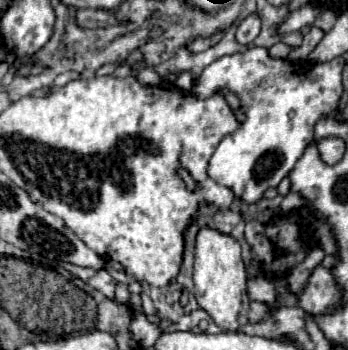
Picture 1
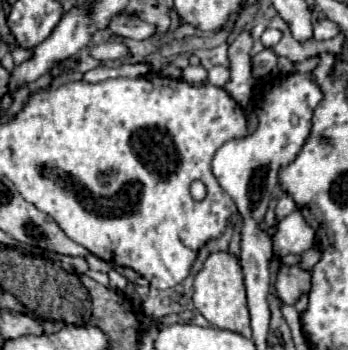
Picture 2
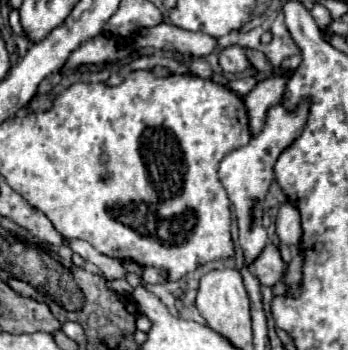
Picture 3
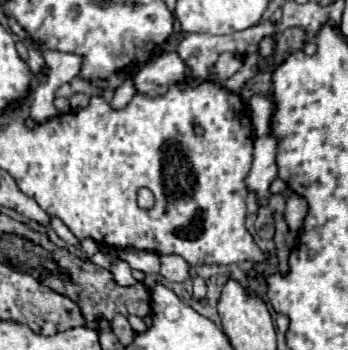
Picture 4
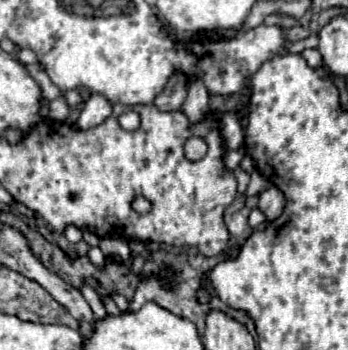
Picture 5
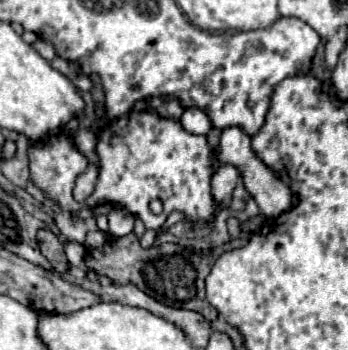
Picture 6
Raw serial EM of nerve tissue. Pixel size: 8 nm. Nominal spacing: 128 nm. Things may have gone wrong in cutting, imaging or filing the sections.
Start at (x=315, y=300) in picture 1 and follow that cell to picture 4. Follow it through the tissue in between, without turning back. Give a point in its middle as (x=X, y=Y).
(x=86, y=167)

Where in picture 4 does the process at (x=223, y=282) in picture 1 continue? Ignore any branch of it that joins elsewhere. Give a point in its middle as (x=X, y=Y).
(x=247, y=322)

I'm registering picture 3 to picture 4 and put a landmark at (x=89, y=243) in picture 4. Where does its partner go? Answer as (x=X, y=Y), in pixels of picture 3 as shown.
(x=75, y=237)

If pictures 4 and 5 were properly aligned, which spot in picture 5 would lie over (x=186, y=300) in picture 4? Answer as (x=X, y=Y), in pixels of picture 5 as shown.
(x=170, y=301)

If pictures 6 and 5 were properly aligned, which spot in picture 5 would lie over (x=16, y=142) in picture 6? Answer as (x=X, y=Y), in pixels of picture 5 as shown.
(x=8, y=153)

